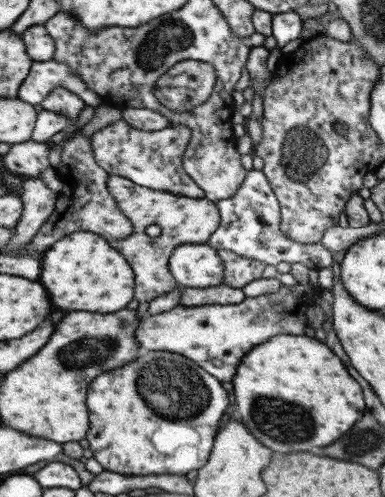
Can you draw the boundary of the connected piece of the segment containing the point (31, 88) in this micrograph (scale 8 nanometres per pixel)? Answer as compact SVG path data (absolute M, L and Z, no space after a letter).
M33 61L28 76L20 85L17 98L24 103L35 106L42 104L50 92L64 88L80 97L85 105L95 109L103 104L100 95L94 94L76 73L70 71L65 63L50 61Z

